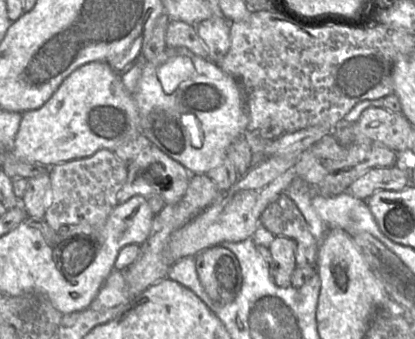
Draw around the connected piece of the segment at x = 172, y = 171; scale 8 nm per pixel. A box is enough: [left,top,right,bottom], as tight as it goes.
[117,144,192,205]

